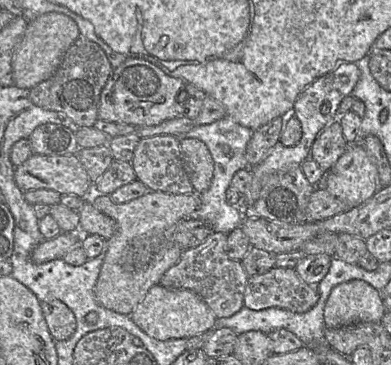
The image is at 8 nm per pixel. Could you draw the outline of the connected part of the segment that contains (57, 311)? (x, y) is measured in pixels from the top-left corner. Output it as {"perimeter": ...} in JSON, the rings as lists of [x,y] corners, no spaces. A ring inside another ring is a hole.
{"perimeter":[[[53,299],[41,302],[49,332],[55,341],[69,339],[76,330],[76,318],[62,301]]]}

